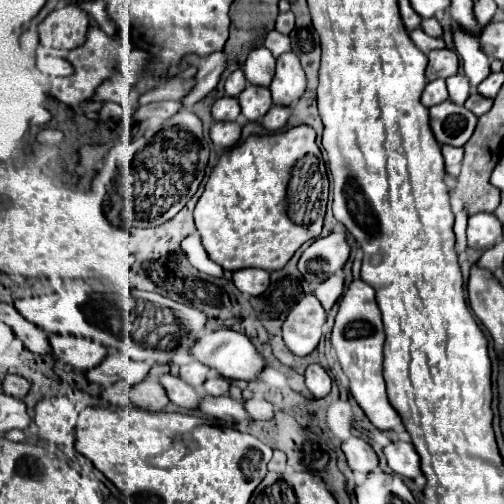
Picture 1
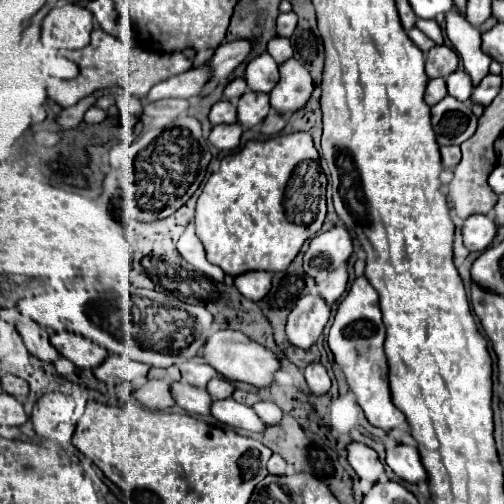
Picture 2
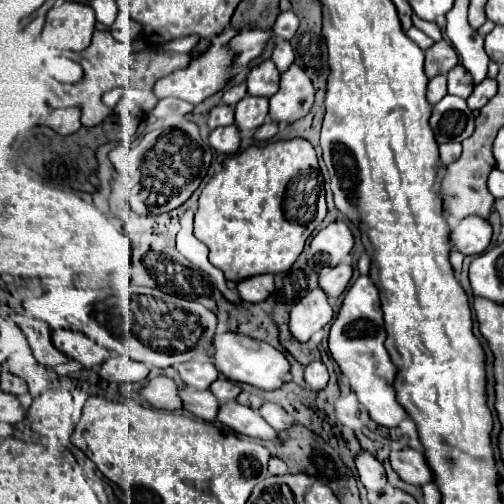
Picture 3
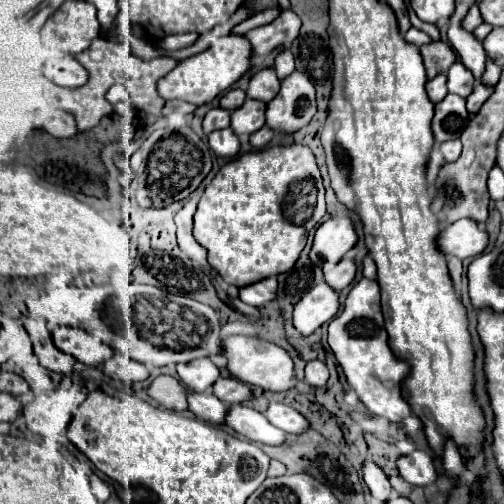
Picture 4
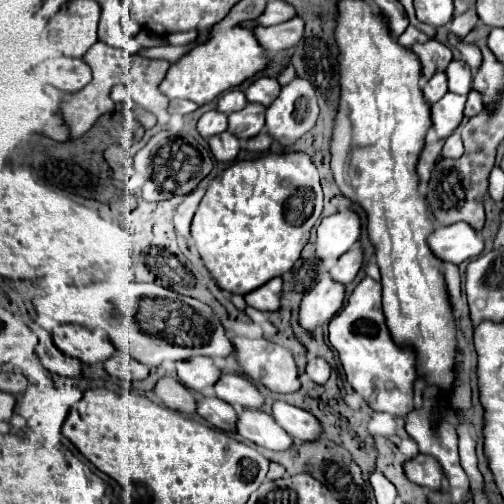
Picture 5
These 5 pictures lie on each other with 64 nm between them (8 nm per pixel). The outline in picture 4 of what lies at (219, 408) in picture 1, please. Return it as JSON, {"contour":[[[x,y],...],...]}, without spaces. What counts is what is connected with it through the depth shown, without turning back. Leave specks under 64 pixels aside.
{"contour":[[[244,404],[230,406],[226,424],[230,428],[234,428],[238,434],[242,434],[244,438],[266,444],[266,446],[282,446],[286,440],[284,430],[272,426],[264,414],[256,412],[250,406],[244,406]]]}

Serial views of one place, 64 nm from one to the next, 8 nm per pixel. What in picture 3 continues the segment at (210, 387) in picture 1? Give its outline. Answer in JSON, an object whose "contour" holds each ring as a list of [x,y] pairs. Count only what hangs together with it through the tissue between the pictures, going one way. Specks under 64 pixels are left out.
{"contour":[[[218,378],[218,380],[212,384],[210,392],[220,400],[220,404],[224,404],[224,402],[236,400],[238,394],[242,392],[242,388],[240,388],[238,382],[232,382],[232,380],[228,380],[228,378]]]}

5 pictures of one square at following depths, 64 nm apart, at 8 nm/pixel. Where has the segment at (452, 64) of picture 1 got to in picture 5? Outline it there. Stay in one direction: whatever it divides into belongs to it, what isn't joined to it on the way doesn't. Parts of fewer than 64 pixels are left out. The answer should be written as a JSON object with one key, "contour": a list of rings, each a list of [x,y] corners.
{"contour":[[[428,40],[424,44],[414,44],[410,50],[416,54],[416,58],[422,66],[422,80],[428,80],[434,72],[446,70],[446,66],[452,60],[450,48],[446,48],[444,44],[436,42],[436,40]]]}

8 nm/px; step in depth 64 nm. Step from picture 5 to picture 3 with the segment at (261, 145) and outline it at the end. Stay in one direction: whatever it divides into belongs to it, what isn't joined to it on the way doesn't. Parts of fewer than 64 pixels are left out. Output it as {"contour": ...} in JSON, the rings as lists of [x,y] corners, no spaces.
{"contour":[[[272,122],[262,124],[262,126],[256,130],[254,138],[256,138],[258,142],[268,142],[268,140],[270,140],[270,138],[276,134],[276,130],[278,130],[278,126],[276,126],[276,124],[272,124]]]}

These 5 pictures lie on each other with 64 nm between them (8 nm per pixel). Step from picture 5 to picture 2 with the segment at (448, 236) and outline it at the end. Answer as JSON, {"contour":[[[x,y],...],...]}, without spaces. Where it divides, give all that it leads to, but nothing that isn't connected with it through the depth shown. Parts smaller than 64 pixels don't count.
{"contour":[[[474,214],[462,224],[462,242],[468,252],[484,252],[496,236],[496,224],[490,216]]]}

